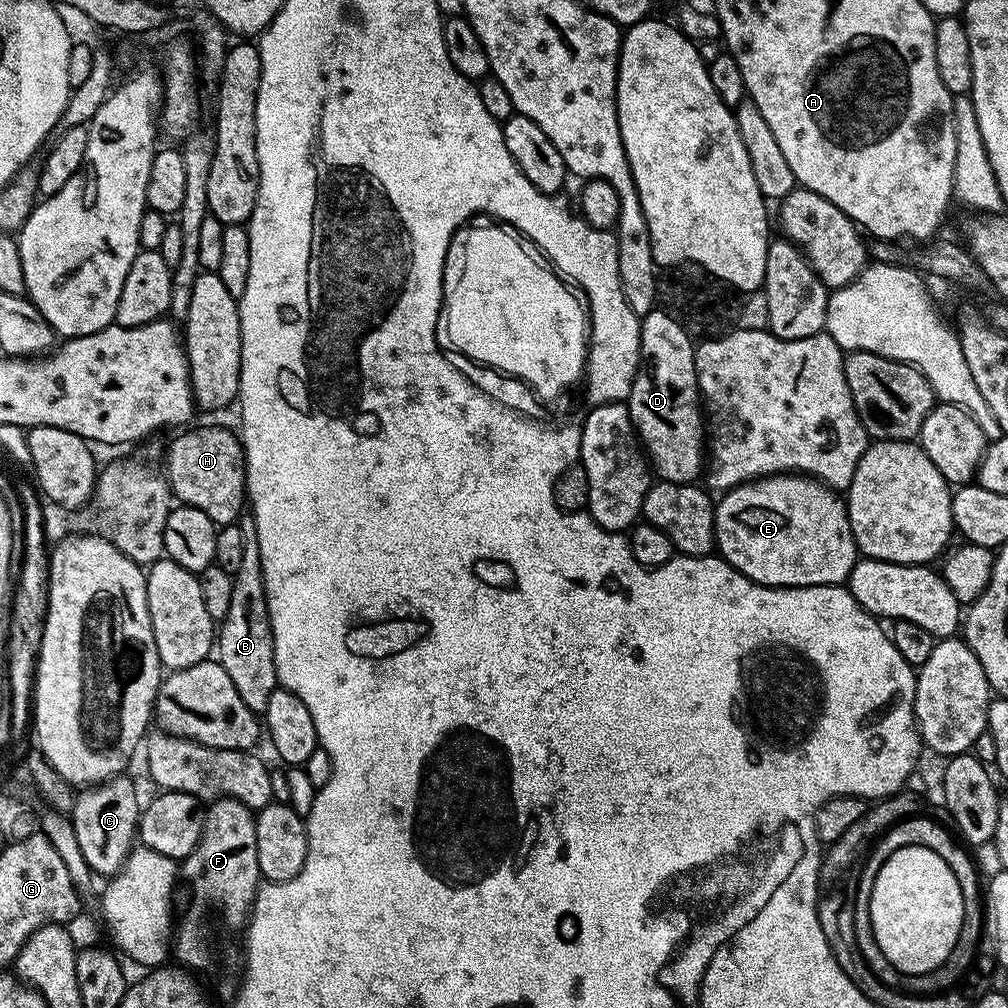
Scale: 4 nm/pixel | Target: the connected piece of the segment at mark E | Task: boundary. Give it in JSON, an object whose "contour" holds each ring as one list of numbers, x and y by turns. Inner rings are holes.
{"contour":[[777,474,775,476,761,476,758,480,746,480,736,488,729,488,723,493,721,500,715,501,714,507,716,517,714,526,716,527,716,547,720,559,732,568,739,570,746,578,750,578,755,584,766,584,773,588,809,588,819,584,843,585,852,573,858,559,858,549,856,539,850,530,850,518,848,517,848,505,843,499,840,500,835,491,826,484,821,484,819,480,803,474]]}

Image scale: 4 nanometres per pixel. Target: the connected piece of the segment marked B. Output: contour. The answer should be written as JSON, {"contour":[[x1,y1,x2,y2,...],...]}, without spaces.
{"contour":[[250,514,241,515,238,523,246,550,232,577,230,611,218,624,218,663,226,670,226,674,230,674,230,682,234,682,234,690,238,690,242,702,246,702,252,712,263,714,266,702,270,702,270,694,278,686,274,666,274,638,270,630,268,595,262,578,262,554,258,550,256,523]]}

